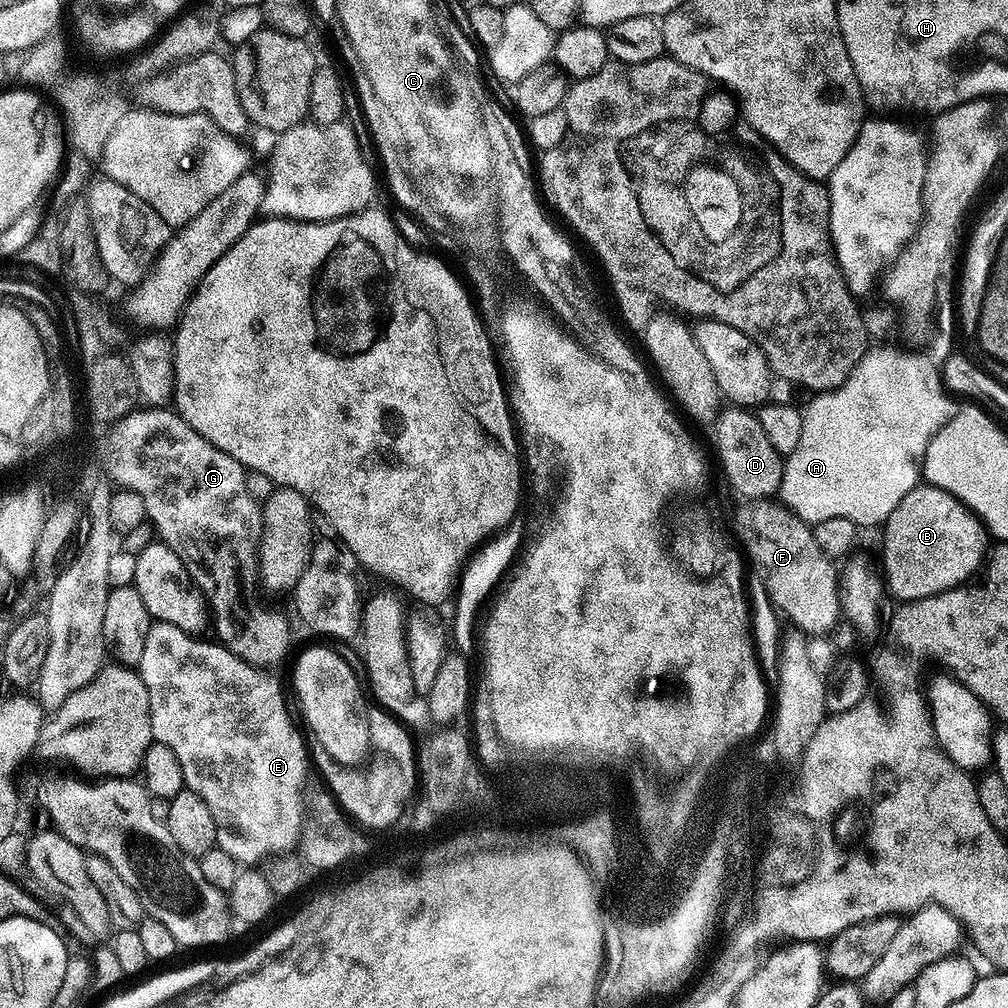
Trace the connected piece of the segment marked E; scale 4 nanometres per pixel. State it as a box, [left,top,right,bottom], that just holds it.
[138,622,310,866]

